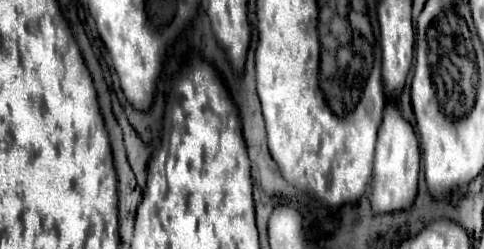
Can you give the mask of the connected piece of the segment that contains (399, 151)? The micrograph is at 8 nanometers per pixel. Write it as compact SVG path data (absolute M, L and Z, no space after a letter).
M395 103L387 105L383 123L379 127L377 149L375 149L373 193L371 193L371 207L375 213L389 213L389 211L401 211L411 207L417 193L419 161L421 161L421 153L419 153L419 141L413 125L403 117L401 109Z

